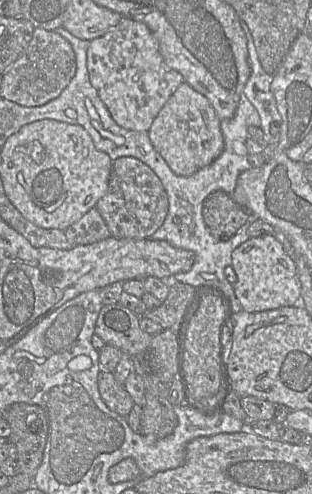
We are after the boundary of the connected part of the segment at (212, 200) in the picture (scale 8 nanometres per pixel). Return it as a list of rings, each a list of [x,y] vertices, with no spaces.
[[[214,191],[203,202],[202,214],[209,233],[219,241],[233,237],[251,214],[223,191]]]

